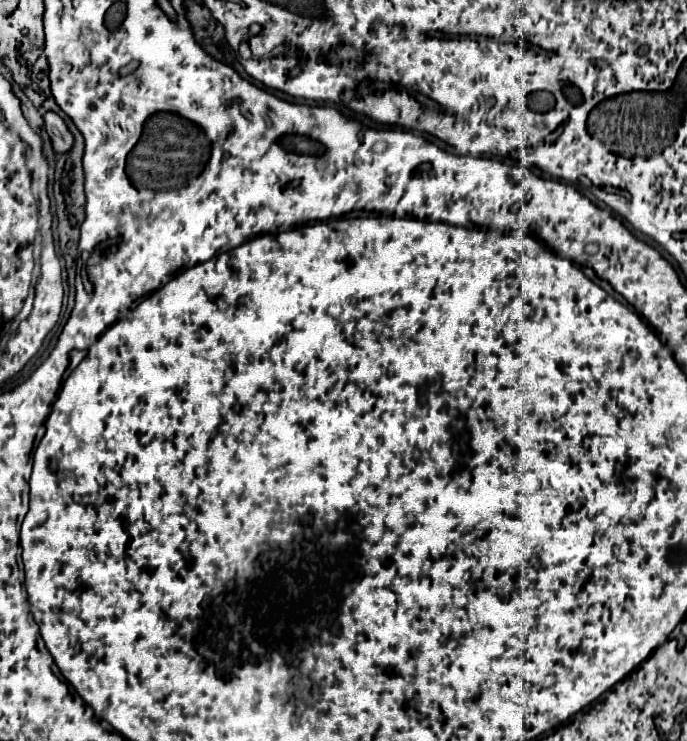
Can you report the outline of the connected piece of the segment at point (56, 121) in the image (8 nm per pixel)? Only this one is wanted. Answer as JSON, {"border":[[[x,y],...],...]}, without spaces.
{"border":[[[54,111],[44,113],[44,127],[46,127],[46,131],[54,143],[56,153],[66,153],[72,147],[72,141],[74,141],[72,133],[68,131],[64,121]]]}

